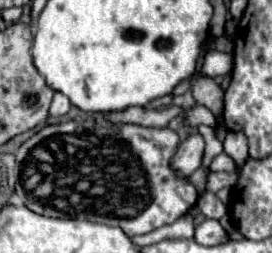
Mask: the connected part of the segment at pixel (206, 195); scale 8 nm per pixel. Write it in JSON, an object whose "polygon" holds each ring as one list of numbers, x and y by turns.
{"polygon":[[204,190,196,202,198,210,206,216,206,218,214,218,214,220,220,220,224,214,226,214,226,206,218,200,218,196,214,192,208,192]]}

